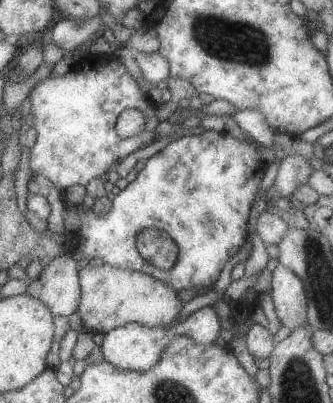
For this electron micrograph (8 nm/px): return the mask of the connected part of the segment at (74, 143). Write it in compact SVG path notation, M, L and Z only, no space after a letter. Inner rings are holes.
M97 55L84 58L64 75L49 75L30 89L32 124L36 132L35 143L30 147L30 170L33 175L44 176L59 190L74 184L86 186L92 179L99 178L118 159L124 159L130 153L154 142L156 126L160 123L156 116L156 104L142 93L137 79L132 77L120 60L113 55ZM136 109L145 116L145 127L135 135L122 138L117 131L117 120L123 110Z

